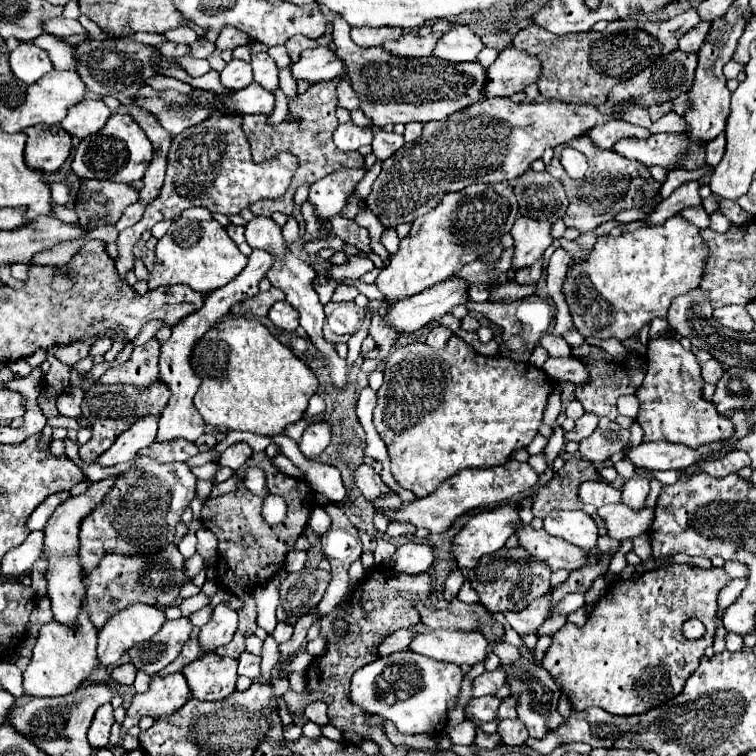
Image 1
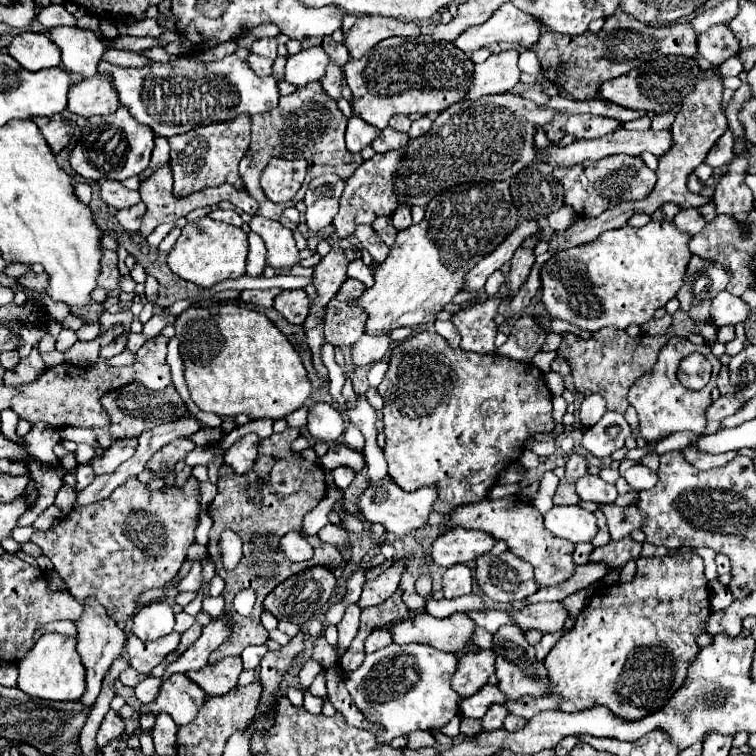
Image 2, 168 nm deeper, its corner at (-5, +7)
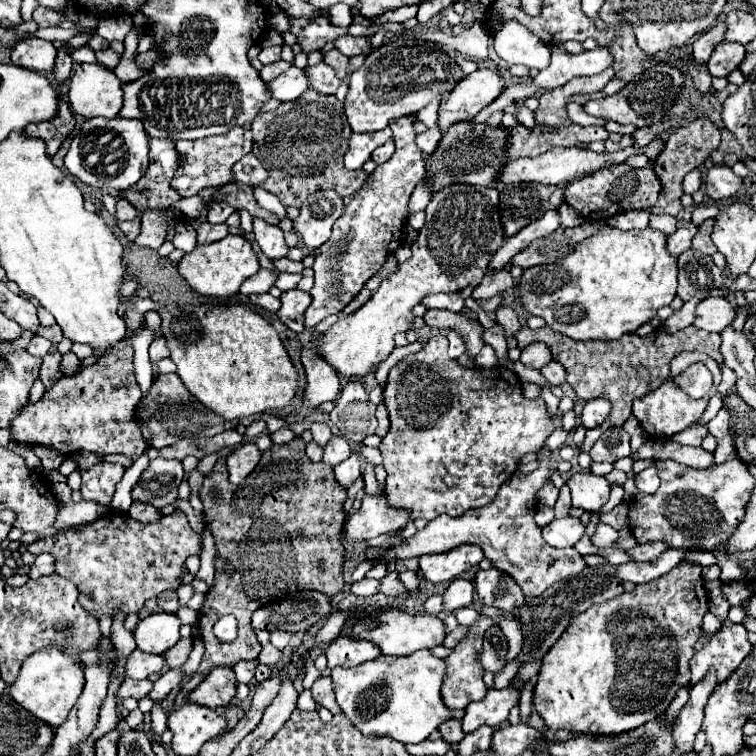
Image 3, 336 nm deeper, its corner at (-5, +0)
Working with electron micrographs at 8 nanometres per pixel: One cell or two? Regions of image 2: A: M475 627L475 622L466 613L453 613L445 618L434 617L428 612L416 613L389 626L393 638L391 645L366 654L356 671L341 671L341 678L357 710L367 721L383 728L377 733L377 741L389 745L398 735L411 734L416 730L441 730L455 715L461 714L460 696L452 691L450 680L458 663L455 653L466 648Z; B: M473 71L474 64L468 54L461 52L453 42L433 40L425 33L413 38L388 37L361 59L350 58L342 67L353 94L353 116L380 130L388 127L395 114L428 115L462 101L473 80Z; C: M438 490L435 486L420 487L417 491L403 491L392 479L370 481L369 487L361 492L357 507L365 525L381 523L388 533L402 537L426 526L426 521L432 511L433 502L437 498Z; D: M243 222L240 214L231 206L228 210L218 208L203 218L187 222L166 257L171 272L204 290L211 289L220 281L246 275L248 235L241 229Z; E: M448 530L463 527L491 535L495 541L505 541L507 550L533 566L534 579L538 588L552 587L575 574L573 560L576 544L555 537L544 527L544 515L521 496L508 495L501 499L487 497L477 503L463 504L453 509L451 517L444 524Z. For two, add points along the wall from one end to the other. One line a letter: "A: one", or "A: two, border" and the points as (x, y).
A: two, border (393, 643), (421, 642), (454, 654)
B: one
C: one
D: two, border (207, 216), (214, 220), (228, 222), (240, 227)
E: one

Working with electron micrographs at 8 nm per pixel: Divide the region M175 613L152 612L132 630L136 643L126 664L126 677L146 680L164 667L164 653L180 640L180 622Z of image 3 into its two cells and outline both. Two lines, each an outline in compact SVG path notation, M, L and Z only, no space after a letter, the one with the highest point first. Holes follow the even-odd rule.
M152 612L132 630L136 648L149 654L162 654L180 640L180 622L175 613Z
M135 647L127 659L126 677L132 678L132 680L146 680L149 675L159 673L164 664L164 655L149 654Z

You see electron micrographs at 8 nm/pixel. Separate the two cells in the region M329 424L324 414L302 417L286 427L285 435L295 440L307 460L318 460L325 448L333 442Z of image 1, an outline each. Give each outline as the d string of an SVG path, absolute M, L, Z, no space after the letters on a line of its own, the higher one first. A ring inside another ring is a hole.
M323 413L310 418L302 417L302 419L298 420L298 422L294 422L294 424L290 424L290 426L286 427L285 435L292 438L292 440L295 440L296 442L299 442L307 428L307 425L310 423L320 423L322 421L325 421Z
M327 421L310 423L307 425L301 440L298 443L302 455L307 460L318 460L325 448L333 442L329 424Z

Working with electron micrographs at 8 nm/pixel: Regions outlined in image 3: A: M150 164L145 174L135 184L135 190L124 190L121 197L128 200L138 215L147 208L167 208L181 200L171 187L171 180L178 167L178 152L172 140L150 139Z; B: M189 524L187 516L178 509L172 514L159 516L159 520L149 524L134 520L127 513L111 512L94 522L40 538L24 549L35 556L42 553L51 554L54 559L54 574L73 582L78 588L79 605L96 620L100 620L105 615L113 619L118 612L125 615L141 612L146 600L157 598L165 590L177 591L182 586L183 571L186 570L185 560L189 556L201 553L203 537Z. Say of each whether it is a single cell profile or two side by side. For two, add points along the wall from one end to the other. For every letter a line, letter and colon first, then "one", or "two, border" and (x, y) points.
A: one
B: one

